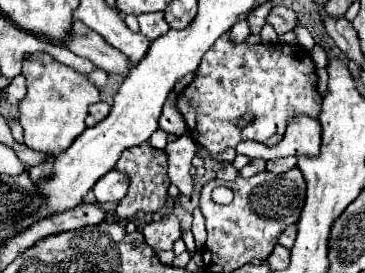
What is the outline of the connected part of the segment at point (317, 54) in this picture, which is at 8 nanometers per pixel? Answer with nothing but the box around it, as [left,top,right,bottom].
[310,44,328,69]

